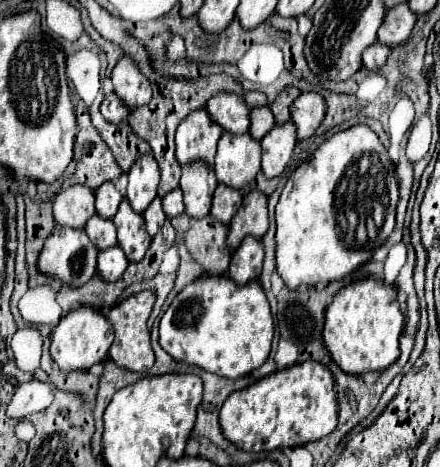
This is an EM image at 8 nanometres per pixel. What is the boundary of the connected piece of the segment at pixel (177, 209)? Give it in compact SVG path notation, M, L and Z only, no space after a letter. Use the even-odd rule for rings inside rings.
M173 190L163 198L163 210L167 214L167 218L175 218L181 216L185 212L185 204L183 204L183 194L181 190Z

